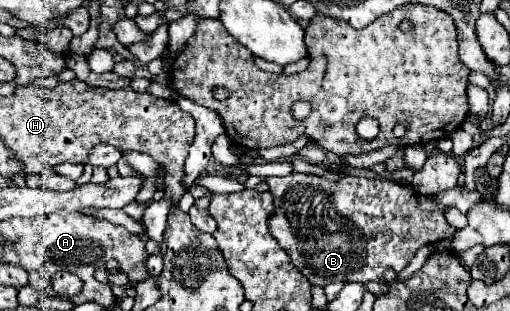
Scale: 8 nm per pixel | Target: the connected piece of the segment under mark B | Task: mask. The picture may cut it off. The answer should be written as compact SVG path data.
M298 172L282 178L270 176L266 184L274 198L268 230L312 286L324 288L332 282L370 280L394 282L422 246L452 240L458 232L446 222L444 212L422 210L418 194L410 184L362 176L330 182Z

